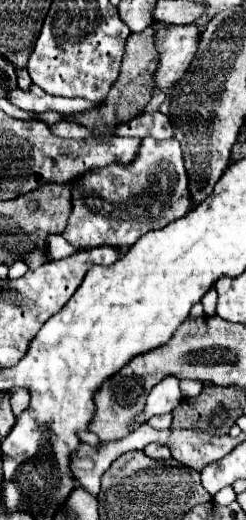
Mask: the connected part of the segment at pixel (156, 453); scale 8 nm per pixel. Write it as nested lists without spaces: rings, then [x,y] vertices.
[[[152,443],[152,445],[144,447],[144,453],[152,459],[170,459],[170,451],[164,445],[158,445],[158,443]]]

